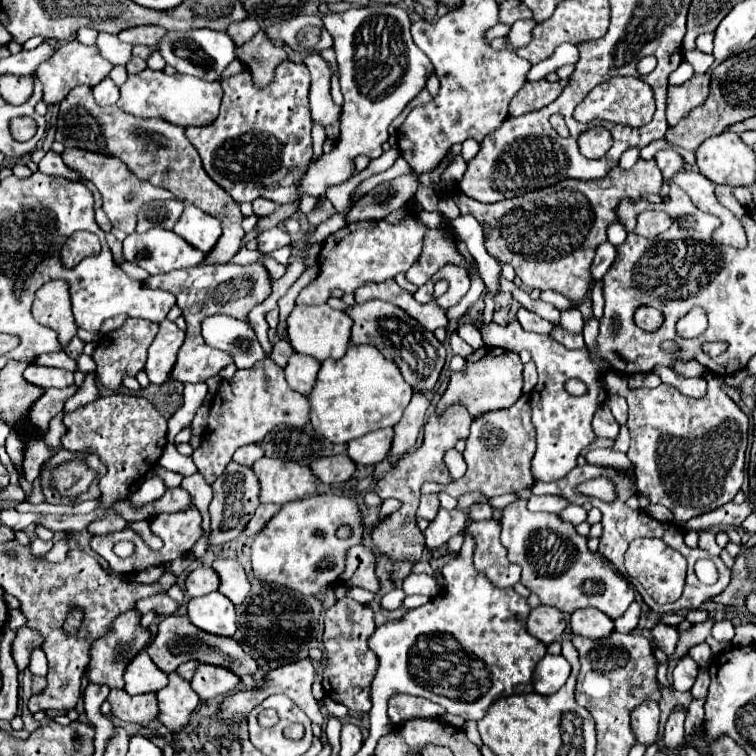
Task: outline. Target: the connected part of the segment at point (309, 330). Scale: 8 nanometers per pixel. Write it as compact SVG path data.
M328 305L318 307L294 307L294 311L288 317L288 337L296 353L310 355L318 359L320 363L326 359L340 359L344 357L348 345L350 345L350 329L352 319L344 315L344 311L332 309Z

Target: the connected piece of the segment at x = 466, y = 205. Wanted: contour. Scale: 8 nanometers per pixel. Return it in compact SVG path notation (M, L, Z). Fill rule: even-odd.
M638 159L630 171L614 167L610 175L592 183L564 179L554 187L498 203L478 203L464 193L454 193L454 201L462 215L470 213L476 219L486 219L490 227L490 235L486 237L488 253L498 261L510 263L526 287L538 291L552 289L568 297L574 305L580 305L594 281L590 273L594 251L606 241L608 225L620 221L616 215L618 203L622 199L638 201L642 193L660 193L660 187L662 173L656 161Z

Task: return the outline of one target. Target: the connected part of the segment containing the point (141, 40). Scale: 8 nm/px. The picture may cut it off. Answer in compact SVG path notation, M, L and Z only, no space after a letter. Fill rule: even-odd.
M138 25L138 27L128 27L128 29L120 31L118 39L122 39L124 43L132 43L132 45L154 47L154 43L158 43L158 39L162 39L162 33L166 33L166 29L162 29L160 25Z

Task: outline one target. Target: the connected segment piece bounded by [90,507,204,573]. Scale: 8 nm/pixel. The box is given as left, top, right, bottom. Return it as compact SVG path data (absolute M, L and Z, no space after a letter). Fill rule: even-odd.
M194 507L188 509L188 511L162 513L162 515L152 517L152 519L150 519L150 531L152 531L154 535L162 537L164 547L162 547L160 551L152 551L152 549L142 541L142 537L140 537L138 533L134 533L130 527L126 527L126 529L122 529L122 531L118 531L118 533L94 535L90 545L92 545L92 549L94 549L98 555L102 555L102 557L108 561L108 565L110 565L110 569L112 569L114 573L138 573L138 571L142 571L142 569L146 569L146 567L166 565L166 563L170 563L170 561L174 561L174 559L178 559L178 557L184 557L184 555L194 547L194 543L202 537L202 533L204 533L204 531L202 531L202 517L200 517L198 509L194 509ZM122 539L128 539L128 541L134 541L134 543L136 543L136 551L134 551L132 557L128 557L128 563L124 563L126 559L120 559L120 557L116 557L116 555L112 553L114 543L118 543L118 541L122 541Z

